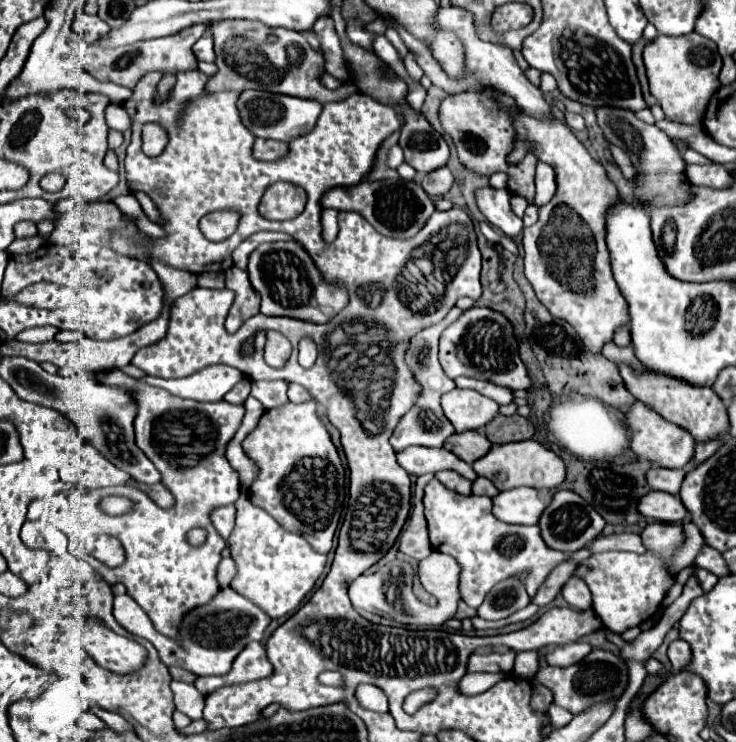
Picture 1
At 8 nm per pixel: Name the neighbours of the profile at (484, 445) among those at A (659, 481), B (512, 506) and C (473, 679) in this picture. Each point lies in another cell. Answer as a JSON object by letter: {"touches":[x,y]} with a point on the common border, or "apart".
{"A":"apart","B":"apart","C":"apart"}

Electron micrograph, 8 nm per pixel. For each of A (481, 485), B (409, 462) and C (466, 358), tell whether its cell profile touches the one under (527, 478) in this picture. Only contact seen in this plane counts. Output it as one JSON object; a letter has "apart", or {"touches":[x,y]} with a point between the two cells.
{"A":{"touches":[490,480]},"B":{"touches":[474,470]},"C":"apart"}

